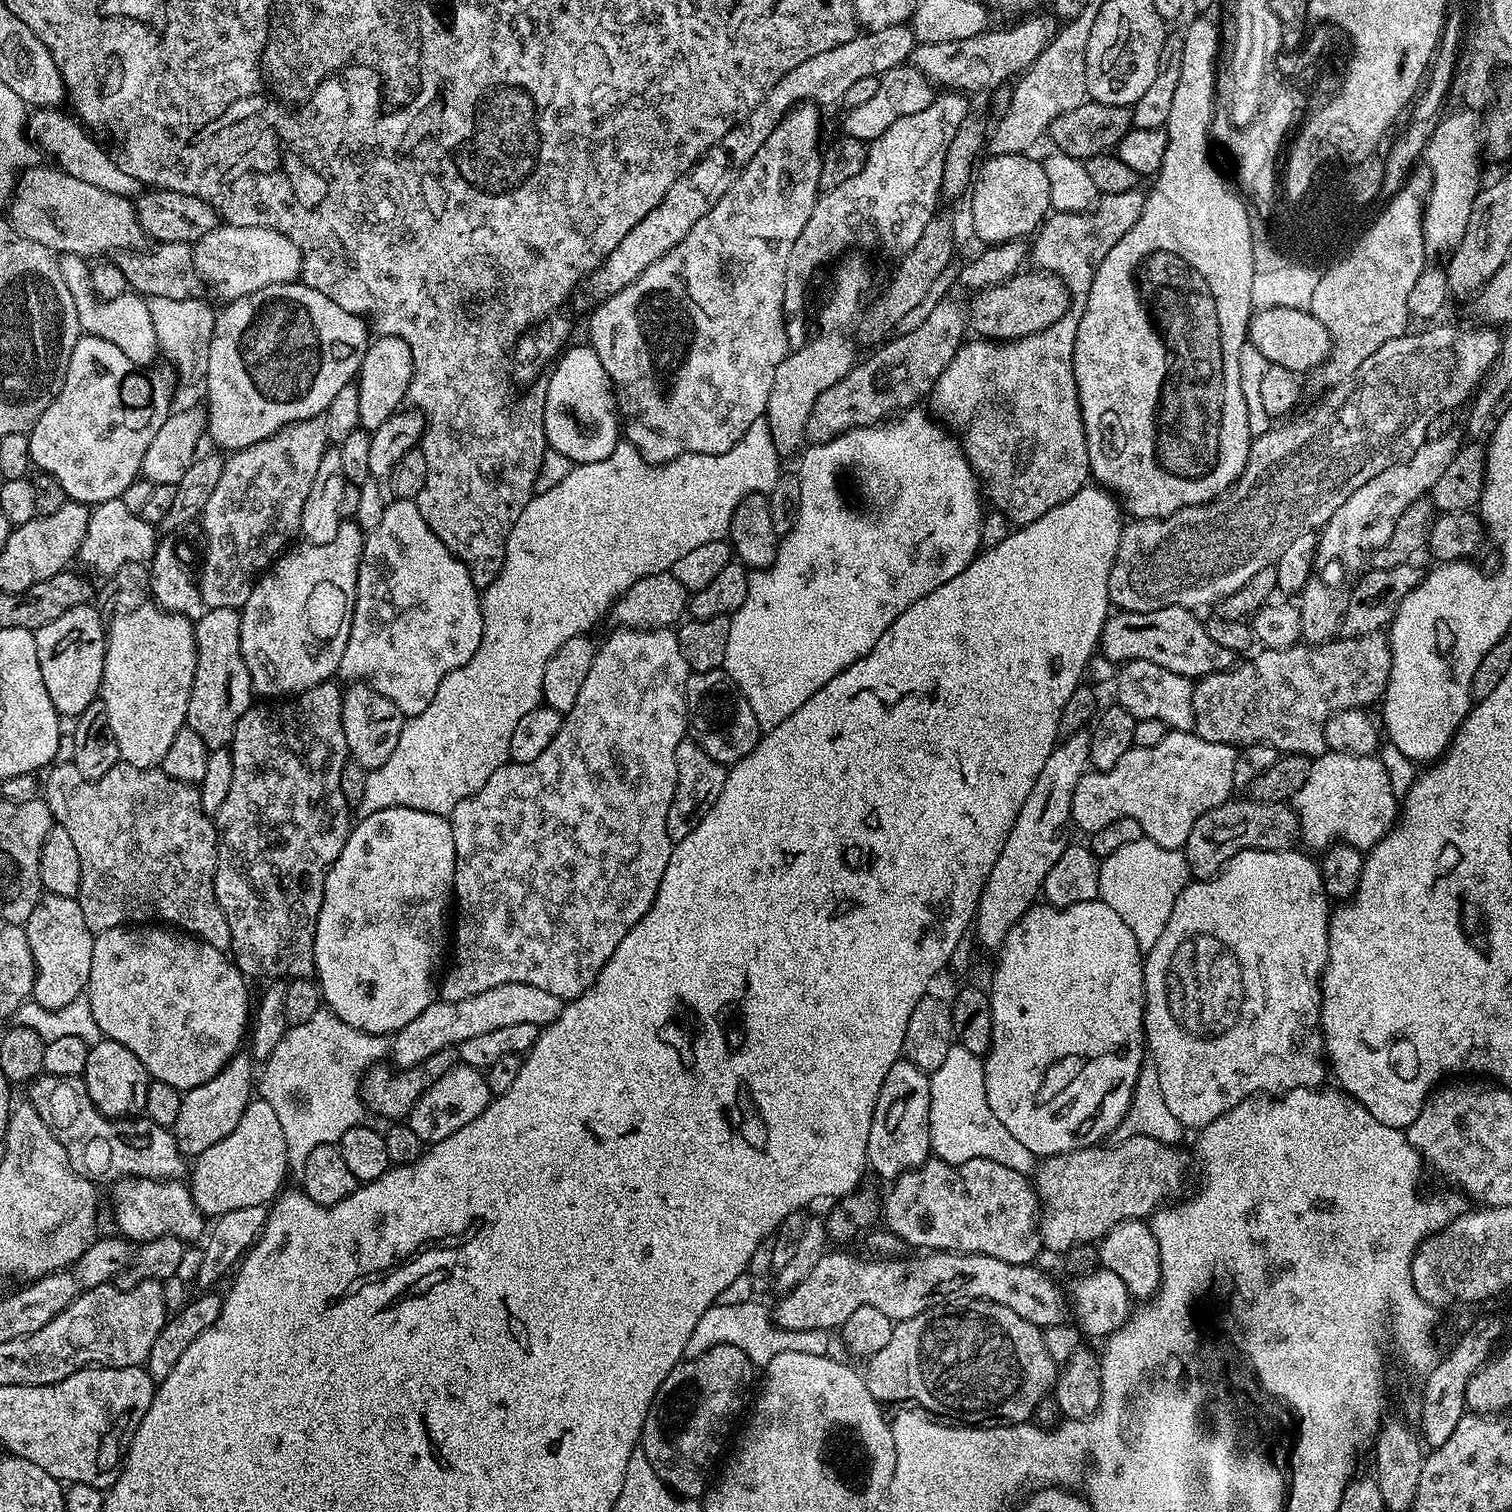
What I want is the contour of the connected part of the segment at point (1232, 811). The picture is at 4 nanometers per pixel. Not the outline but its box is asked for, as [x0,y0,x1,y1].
[1182,798,1300,881]

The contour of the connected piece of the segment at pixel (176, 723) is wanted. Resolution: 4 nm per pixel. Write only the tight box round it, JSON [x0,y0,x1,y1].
[99,602,196,768]

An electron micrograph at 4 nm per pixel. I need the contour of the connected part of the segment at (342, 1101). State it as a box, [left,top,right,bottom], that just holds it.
[258,1010,389,1170]

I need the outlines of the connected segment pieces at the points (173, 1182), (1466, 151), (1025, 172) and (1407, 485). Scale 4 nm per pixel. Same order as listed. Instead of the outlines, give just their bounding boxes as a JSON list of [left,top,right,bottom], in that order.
[[111,1175,206,1242],[1424,116,1482,253],[970,154,1051,245],[1331,434,1462,569]]

